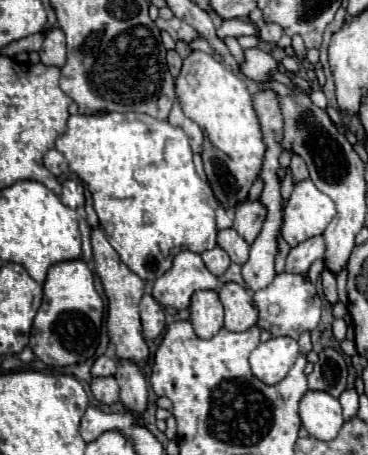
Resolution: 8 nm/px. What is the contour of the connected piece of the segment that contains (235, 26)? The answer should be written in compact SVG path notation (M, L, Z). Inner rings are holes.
M227 20L221 24L221 28L217 30L217 38L225 40L227 36L241 36L241 34L257 34L257 26L253 26L251 22L243 22L243 20Z

